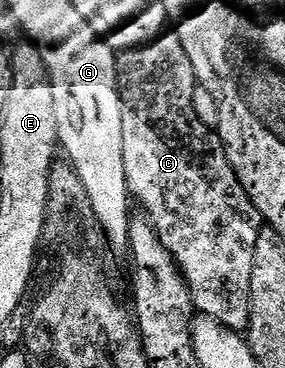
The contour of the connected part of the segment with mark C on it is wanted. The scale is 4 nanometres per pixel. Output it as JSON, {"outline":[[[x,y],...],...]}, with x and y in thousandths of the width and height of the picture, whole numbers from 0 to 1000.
{"outline":[[[568,92],[551,109],[509,120],[498,130],[453,136],[418,155],[407,188],[407,234],[421,245],[421,274],[428,277],[428,418],[442,440],[442,495],[460,541],[505,563],[502,584],[540,614],[568,668],[611,701],[628,723],[646,764],[674,802],[674,823],[691,851],[751,864],[772,880],[789,880],[814,902],[853,905],[884,870],[884,791],[877,788],[877,755],[891,745],[891,668],[905,668],[905,647],[919,628],[912,576],[877,549],[863,516],[842,500],[828,465],[800,438],[786,413],[786,389],[772,383],[768,367],[747,364],[730,345],[705,332],[691,304],[691,242],[681,179],[667,179],[667,158],[653,158],[653,136],[639,136],[639,114],[628,95]]]}

